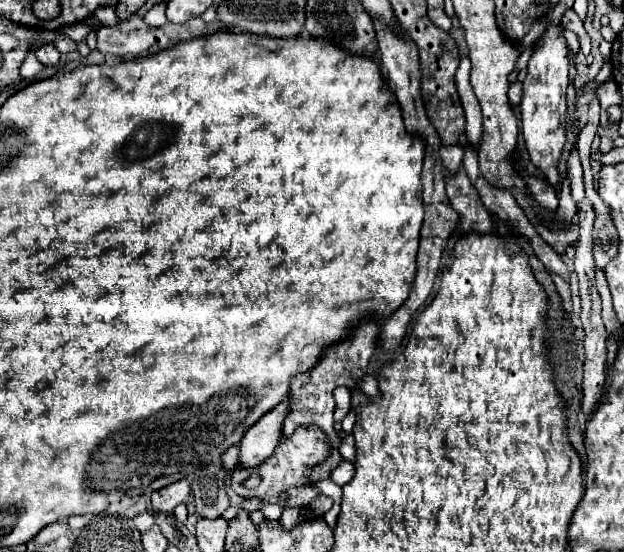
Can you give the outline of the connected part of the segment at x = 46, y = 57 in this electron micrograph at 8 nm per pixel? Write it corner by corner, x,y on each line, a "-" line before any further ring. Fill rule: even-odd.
47,43
47,45
43,45
43,47
39,47
39,49
35,49
35,55
37,55
37,59
43,63
43,65
55,65
55,63
59,63
59,51
57,51
57,47
53,45
53,43

